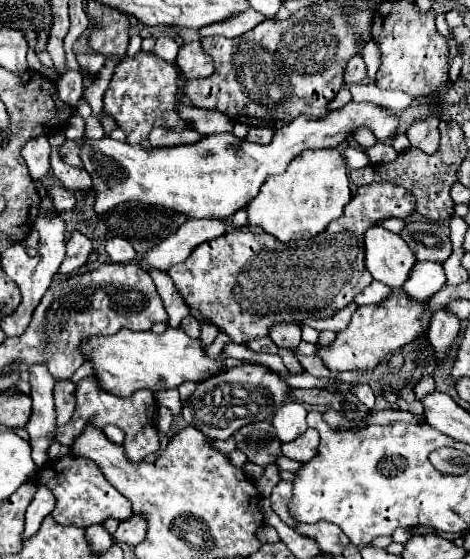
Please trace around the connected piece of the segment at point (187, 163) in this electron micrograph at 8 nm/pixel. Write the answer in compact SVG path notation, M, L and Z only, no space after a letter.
M351 101L341 109L329 111L325 117L313 119L309 115L301 115L301 117L293 119L293 123L289 123L289 125L275 131L275 137L273 137L273 141L269 145L247 143L247 141L235 137L233 133L221 133L221 135L207 135L205 139L201 139L199 143L193 143L193 145L179 145L179 147L165 147L165 149L151 147L147 151L141 145L129 145L129 143L123 143L123 141L115 141L111 137L87 139L85 137L85 119L81 115L75 115L75 117L69 119L65 135L67 135L67 139L79 143L79 157L83 161L83 167L93 177L95 213L97 215L109 211L117 203L141 201L141 203L149 203L149 205L163 205L163 207L175 209L179 213L195 217L195 219L201 219L201 217L225 219L225 217L231 217L241 207L245 207L259 193L259 187L263 185L263 181L269 175L283 173L287 169L287 165L291 163L291 159L295 159L297 155L301 155L307 149L333 149L333 147L339 147L345 141L349 141L359 127L371 129L371 133L377 137L377 141L387 143L389 139L393 139L399 133L401 119L393 111L389 111L385 107L379 107L375 103L369 103L369 101L367 103L353 103Z

